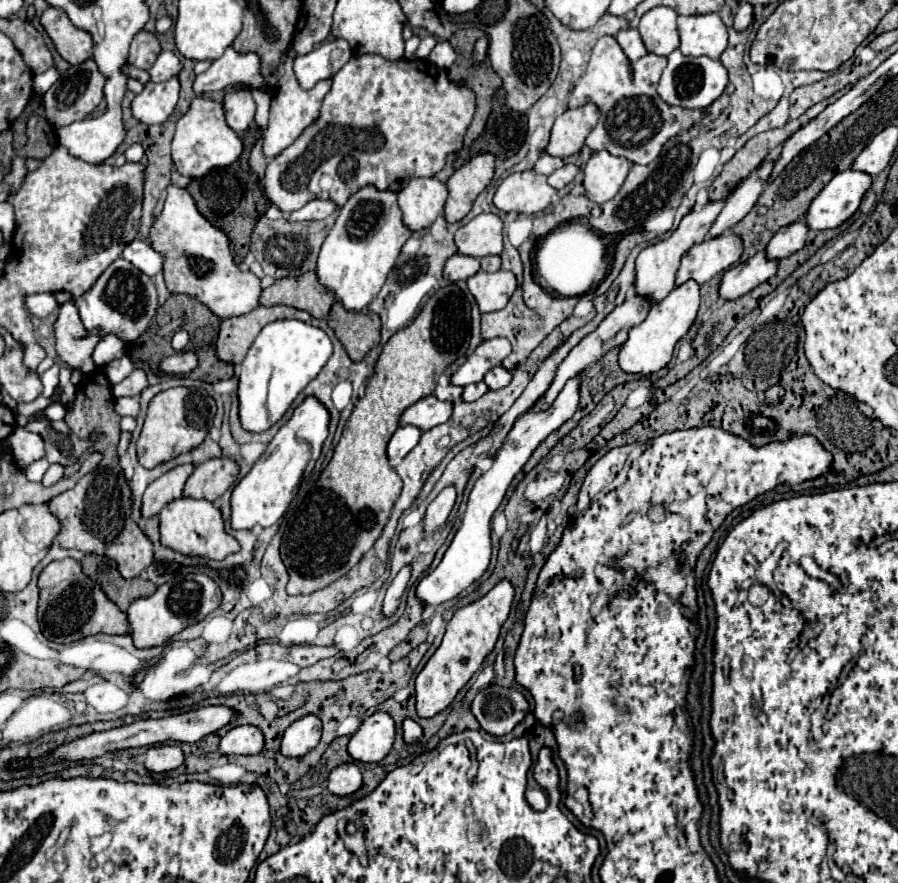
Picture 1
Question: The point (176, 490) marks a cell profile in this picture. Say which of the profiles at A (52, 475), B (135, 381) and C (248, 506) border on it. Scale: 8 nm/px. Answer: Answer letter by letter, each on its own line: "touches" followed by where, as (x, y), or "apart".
A: apart
B: apart
C: apart

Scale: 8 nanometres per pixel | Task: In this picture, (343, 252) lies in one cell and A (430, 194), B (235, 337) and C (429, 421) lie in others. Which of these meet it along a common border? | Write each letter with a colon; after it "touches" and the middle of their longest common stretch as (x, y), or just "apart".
A: touches (402, 214)
B: apart
C: apart

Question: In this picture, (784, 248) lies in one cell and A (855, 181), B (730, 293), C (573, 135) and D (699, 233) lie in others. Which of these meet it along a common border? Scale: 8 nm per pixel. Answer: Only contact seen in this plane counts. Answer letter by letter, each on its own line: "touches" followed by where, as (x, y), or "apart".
A: touches (806, 225)
B: touches (768, 259)
C: apart
D: apart

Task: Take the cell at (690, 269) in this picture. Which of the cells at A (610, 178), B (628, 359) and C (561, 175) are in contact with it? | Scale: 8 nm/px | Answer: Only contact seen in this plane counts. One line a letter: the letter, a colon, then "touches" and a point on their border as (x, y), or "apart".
A: apart
B: touches (687, 281)
C: apart

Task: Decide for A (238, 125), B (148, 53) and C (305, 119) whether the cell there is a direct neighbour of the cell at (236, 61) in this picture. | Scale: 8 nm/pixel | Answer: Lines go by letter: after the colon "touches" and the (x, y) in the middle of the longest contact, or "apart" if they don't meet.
A: touches (254, 102)
B: apart
C: touches (269, 111)

